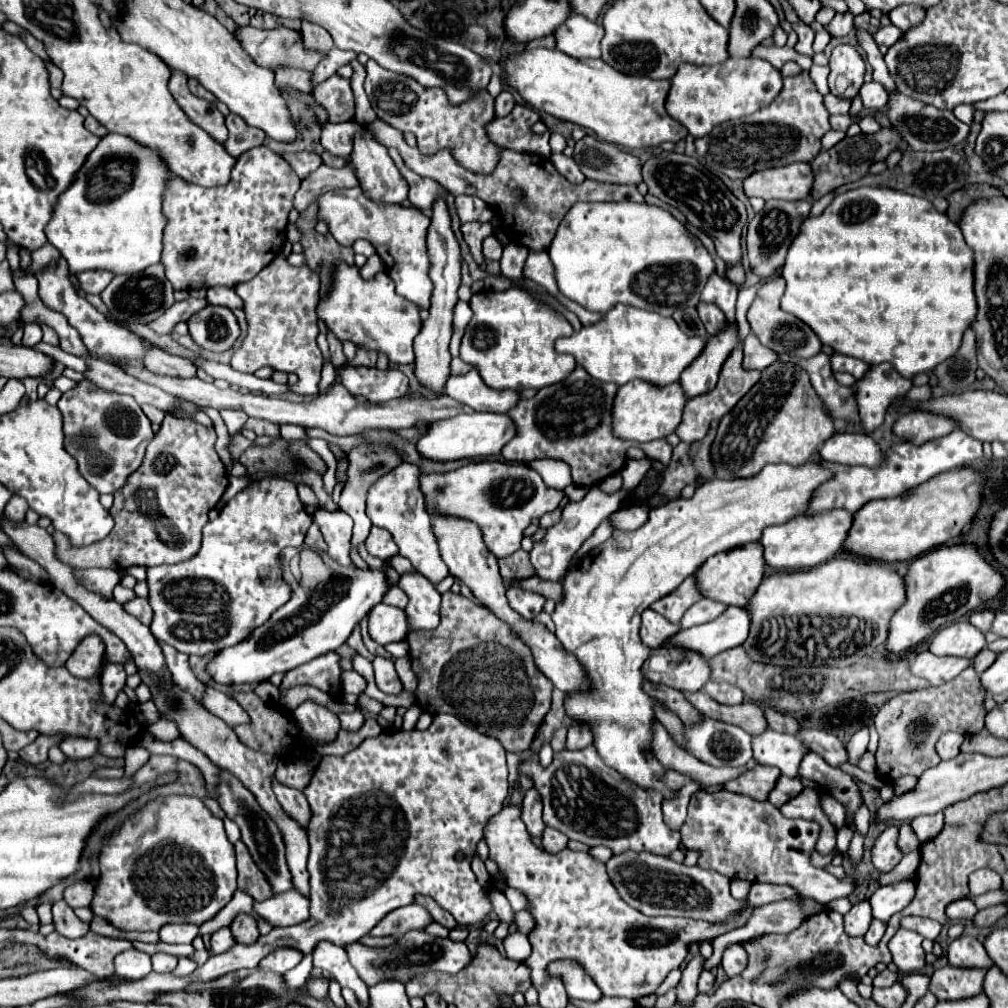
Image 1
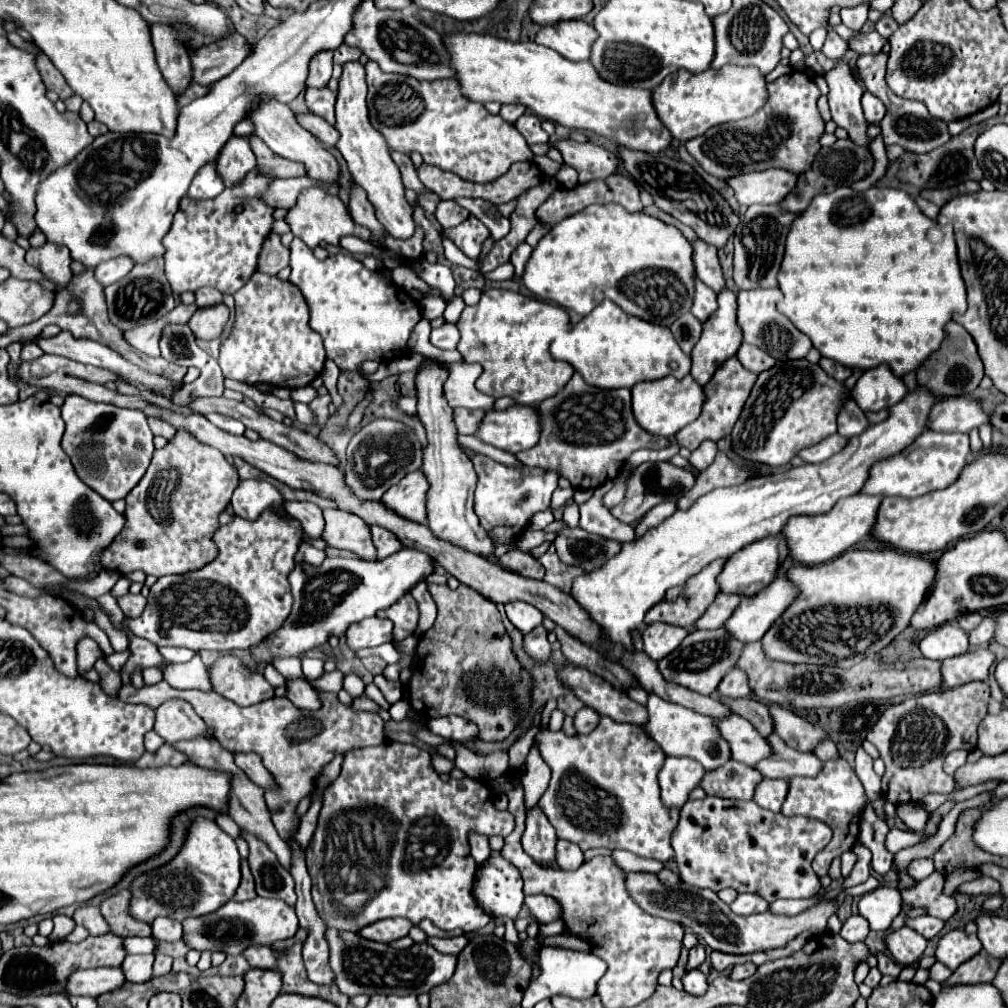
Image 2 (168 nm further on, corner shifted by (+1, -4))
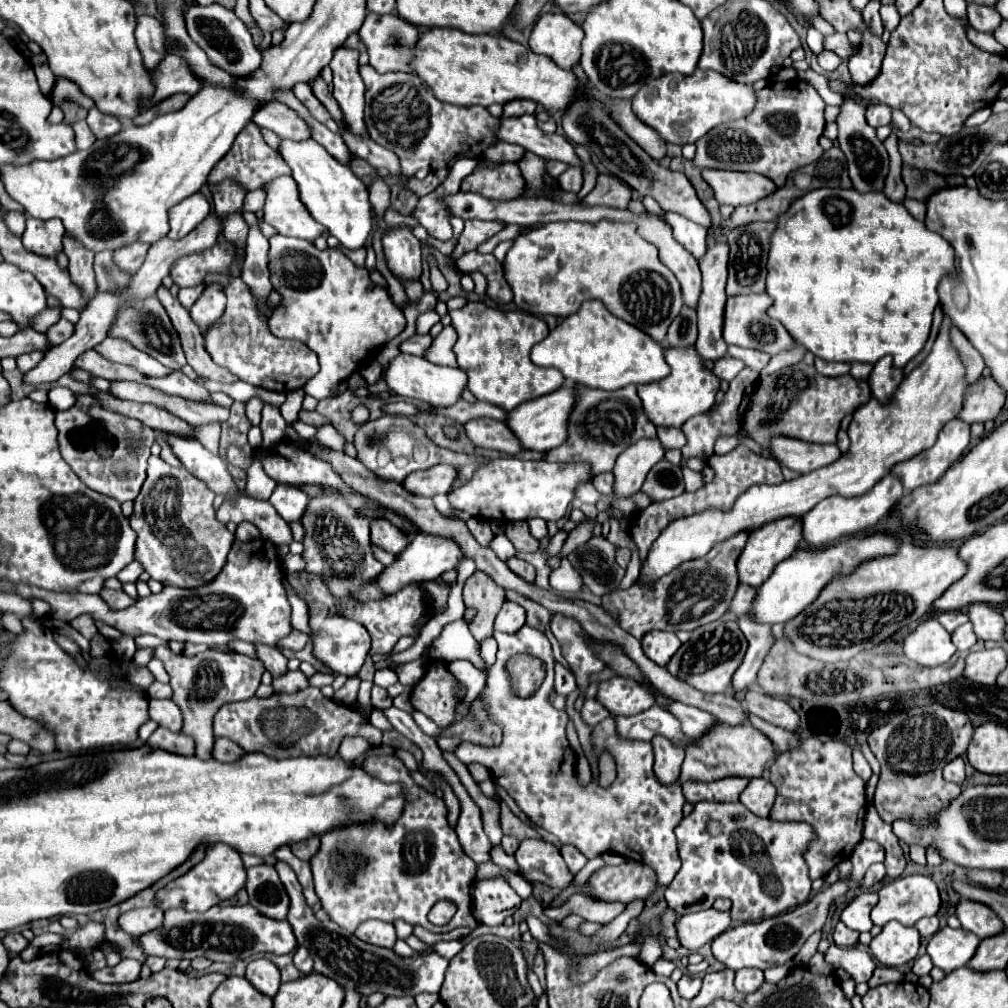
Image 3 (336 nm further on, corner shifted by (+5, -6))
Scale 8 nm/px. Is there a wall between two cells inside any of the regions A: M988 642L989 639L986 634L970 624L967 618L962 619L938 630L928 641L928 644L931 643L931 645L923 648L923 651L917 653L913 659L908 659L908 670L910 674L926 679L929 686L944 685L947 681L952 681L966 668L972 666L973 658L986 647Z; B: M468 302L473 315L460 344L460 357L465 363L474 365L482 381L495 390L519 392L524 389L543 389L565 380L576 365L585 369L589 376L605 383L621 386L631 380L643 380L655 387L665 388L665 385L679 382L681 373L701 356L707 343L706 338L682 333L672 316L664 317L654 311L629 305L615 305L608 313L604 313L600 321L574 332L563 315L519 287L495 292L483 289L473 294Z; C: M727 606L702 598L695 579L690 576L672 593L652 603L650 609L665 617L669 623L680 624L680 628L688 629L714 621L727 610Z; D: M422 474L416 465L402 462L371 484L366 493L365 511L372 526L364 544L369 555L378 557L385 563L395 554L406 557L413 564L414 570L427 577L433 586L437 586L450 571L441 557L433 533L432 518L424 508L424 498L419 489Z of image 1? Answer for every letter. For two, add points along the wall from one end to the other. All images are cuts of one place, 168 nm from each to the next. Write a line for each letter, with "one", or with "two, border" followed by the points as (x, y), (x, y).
A: two, border (926, 647), (939, 656), (960, 656), (968, 657), (971, 660)
B: two, border (573, 331), (569, 336), (561, 337), (554, 347), (561, 353), (569, 353), (577, 364)
C: two, border (702, 598), (697, 600), (683, 614), (680, 618), (680, 623)
D: two, border (372, 526), (380, 526), (388, 532), (398, 549), (398, 553)

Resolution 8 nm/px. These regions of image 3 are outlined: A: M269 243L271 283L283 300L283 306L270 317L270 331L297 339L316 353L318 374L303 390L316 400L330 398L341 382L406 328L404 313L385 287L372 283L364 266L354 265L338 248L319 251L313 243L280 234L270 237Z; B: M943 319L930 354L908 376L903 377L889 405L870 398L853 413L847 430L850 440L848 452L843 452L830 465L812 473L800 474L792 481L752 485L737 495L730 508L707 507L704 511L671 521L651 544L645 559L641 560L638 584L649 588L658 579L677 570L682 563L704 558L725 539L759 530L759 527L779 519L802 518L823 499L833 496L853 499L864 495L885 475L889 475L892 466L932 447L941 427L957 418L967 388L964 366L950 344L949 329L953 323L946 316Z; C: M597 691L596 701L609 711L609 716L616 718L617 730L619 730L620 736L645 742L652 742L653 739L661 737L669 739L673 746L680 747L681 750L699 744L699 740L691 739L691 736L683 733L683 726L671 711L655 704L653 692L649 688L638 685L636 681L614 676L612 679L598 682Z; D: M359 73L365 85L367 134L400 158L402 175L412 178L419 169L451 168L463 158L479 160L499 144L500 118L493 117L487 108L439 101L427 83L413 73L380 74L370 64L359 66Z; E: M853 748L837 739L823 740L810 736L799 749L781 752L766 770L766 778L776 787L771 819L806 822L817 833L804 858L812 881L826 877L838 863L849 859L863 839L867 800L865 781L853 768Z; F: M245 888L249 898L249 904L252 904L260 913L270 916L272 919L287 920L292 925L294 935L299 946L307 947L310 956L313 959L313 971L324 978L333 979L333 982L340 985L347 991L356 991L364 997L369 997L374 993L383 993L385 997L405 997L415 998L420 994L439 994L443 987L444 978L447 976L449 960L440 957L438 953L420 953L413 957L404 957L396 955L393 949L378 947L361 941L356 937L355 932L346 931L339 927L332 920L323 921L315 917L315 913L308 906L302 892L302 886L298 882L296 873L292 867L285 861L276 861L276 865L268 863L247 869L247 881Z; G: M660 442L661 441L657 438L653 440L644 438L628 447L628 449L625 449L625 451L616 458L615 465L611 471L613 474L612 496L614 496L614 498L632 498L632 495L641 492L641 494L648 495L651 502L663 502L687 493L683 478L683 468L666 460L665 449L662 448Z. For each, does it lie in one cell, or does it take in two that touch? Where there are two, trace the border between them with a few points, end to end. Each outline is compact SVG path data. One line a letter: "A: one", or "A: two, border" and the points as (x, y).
A: one
B: one
C: two, border (654, 704), (637, 714), (616, 718)
D: one
E: one
F: two, border (275, 865), (279, 880), (289, 898), (287, 919)
G: two, border (664, 458), (647, 473), (641, 485), (641, 491)

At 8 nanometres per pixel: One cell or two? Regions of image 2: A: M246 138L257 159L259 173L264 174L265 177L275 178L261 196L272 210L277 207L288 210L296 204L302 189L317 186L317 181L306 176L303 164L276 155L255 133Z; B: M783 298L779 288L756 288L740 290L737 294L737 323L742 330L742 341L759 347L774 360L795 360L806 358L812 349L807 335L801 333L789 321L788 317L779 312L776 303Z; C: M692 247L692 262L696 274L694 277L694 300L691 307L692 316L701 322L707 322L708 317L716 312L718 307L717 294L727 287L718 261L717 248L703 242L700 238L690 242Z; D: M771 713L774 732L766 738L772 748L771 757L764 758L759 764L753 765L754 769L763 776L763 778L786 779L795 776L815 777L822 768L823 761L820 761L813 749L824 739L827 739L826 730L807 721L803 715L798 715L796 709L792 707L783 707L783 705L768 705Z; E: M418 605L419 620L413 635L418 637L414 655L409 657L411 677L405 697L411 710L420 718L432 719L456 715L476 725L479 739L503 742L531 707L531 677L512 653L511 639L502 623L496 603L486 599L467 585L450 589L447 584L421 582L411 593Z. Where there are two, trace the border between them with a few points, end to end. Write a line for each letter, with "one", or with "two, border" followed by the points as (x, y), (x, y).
A: two, border (305, 176), (290, 177), (275, 178)
B: one
C: two, border (695, 276), (706, 284), (717, 293)
D: two, border (773, 732), (789, 746), (797, 750), (810, 752)
E: two, border (427, 584), (427, 591), (436, 606), (436, 617), (433, 624), (418, 637)

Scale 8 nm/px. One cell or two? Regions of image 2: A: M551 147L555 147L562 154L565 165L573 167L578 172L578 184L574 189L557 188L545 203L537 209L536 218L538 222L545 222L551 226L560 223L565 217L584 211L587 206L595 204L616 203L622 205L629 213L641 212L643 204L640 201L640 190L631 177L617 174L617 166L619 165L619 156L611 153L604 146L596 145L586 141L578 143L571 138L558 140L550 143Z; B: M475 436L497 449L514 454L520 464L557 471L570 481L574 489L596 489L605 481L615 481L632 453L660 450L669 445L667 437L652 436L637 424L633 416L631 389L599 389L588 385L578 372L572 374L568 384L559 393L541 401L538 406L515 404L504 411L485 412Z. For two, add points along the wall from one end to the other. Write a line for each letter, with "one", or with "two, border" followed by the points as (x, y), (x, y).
A: two, border (616, 174), (611, 174), (605, 178), (589, 180), (585, 184), (579, 184)
B: two, border (537, 406), (536, 409), (540, 415), (539, 440), (534, 445), (520, 450), (515, 455)

